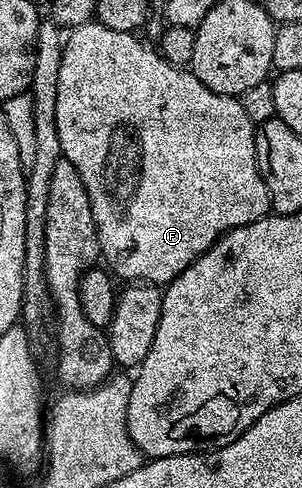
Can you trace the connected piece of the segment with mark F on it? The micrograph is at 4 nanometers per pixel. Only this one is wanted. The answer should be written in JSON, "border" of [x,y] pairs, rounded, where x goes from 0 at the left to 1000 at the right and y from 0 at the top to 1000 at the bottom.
{"border":[[[315,41],[248,55],[222,72],[205,107],[205,139],[192,139],[192,287],[202,318],[232,328],[245,344],[258,344],[258,361],[272,361],[272,377],[298,402],[298,434],[311,434],[341,543],[387,572],[414,570],[407,576],[424,582],[553,582],[636,543],[662,523],[712,504],[715,494],[738,488],[755,473],[785,471],[791,463],[821,463],[858,447],[891,445],[901,404],[848,332],[851,260],[828,246],[828,238],[815,238],[815,221],[801,221],[791,199],[725,195],[722,189],[699,186],[629,141],[566,135],[536,117],[526,100],[503,96],[500,102],[487,84],[460,86],[450,78],[460,76],[447,68],[377,66],[377,57],[351,57]]]}

